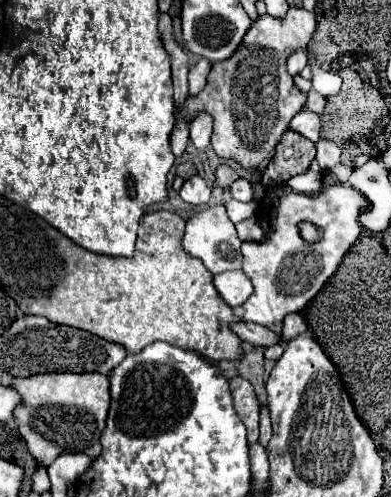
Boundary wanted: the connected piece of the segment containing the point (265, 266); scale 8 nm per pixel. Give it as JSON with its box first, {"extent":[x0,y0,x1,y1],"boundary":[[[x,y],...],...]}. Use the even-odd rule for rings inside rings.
{"extent":[243,185,369,325],"boundary":[[[333,185],[317,195],[289,193],[279,201],[275,231],[267,241],[243,243],[243,273],[253,283],[253,295],[243,303],[243,321],[259,325],[281,323],[285,315],[301,311],[337,271],[345,253],[361,235],[359,215],[369,211],[369,199],[353,187]],[[309,221],[321,231],[321,241],[307,243],[299,235],[299,223]]]}

